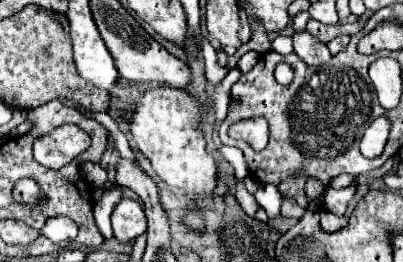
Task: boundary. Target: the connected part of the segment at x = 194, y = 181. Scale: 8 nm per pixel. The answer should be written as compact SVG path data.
M164 86L144 92L134 112L130 130L138 142L138 150L150 160L162 182L182 188L188 194L210 196L216 186L216 164L206 152L202 130L198 128L200 114L200 104L190 94Z

